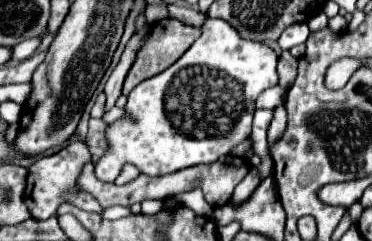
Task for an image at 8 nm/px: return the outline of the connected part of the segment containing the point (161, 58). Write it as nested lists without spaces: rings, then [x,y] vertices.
[[[164,18],[164,20],[156,22],[156,24],[152,24],[144,46],[136,52],[136,60],[134,60],[130,72],[128,72],[128,76],[126,76],[126,80],[124,80],[124,90],[122,90],[122,92],[124,92],[124,94],[130,94],[130,90],[132,90],[136,84],[140,84],[140,82],[152,78],[152,76],[164,72],[168,66],[172,66],[172,64],[190,48],[192,40],[196,40],[196,38],[200,36],[200,32],[202,32],[200,28],[188,26],[188,24],[184,24],[184,22],[180,22],[180,20],[174,20],[174,18]]]

